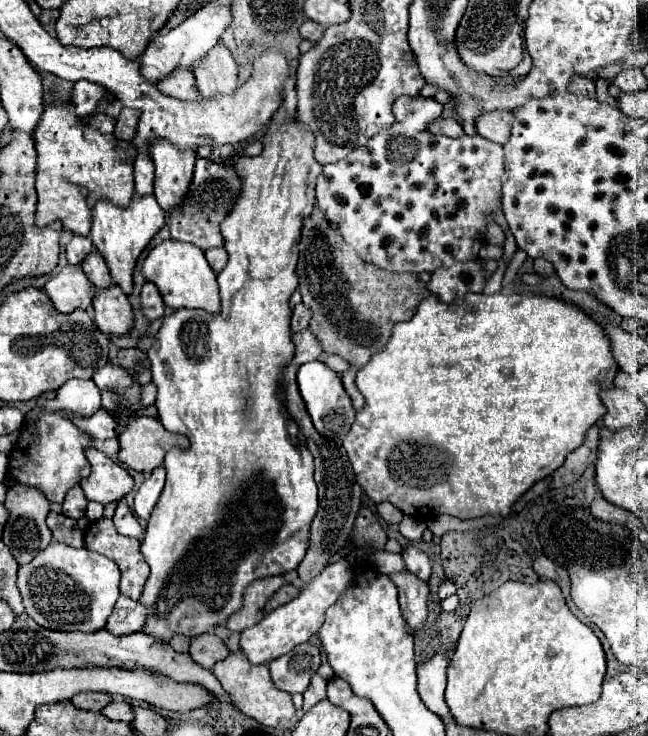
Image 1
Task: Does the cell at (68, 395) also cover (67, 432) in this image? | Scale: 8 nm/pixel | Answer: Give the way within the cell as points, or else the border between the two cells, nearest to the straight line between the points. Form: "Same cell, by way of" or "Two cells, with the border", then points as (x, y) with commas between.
Two cells, with the border (26, 416), (34, 418), (40, 412), (40, 409), (47, 409), (48, 411), (64, 411)

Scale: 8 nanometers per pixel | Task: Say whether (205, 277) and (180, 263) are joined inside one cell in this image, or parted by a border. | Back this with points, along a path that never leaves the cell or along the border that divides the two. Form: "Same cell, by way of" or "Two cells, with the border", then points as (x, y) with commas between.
Same cell, by way of (197, 275)

